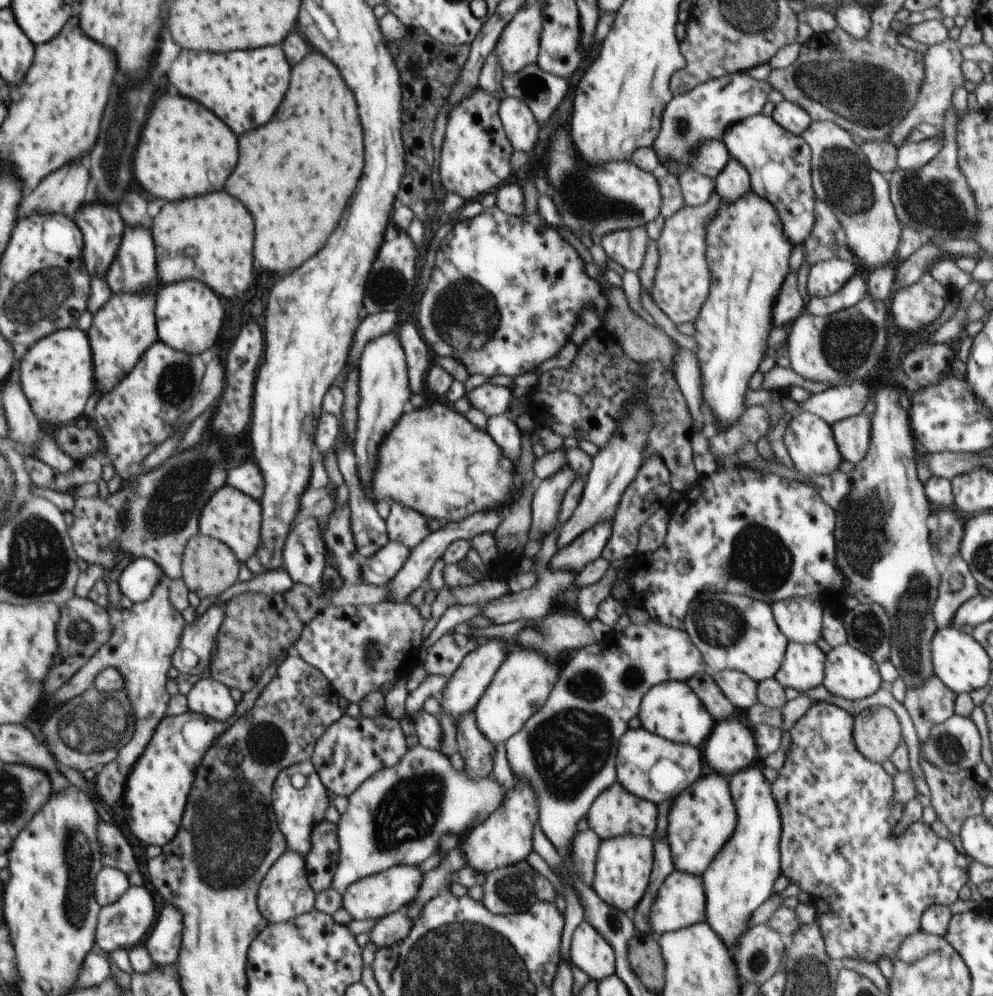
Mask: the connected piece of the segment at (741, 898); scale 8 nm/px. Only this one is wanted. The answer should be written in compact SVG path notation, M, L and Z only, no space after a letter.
M754 765L744 771L734 773L729 777L730 794L736 806L737 824L732 838L724 844L718 856L702 876L704 896L706 896L706 923L724 942L728 952L734 944L738 944L740 936L744 936L750 928L750 916L774 893L775 881L781 876L780 840L782 822L776 800L772 798L771 784L764 778L764 774Z

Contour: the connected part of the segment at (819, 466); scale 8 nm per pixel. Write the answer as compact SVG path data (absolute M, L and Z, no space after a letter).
M802 412L788 422L784 445L794 463L794 467L807 476L825 476L837 472L842 464L842 454L838 452L838 446L834 442L831 426L822 418L818 418L810 412Z

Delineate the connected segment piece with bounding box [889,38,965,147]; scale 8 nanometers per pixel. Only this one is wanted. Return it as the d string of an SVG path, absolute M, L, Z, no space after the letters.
M948 38L940 44L936 44L936 46L929 47L926 53L924 53L924 84L918 90L916 104L902 118L902 122L896 124L896 128L890 132L889 141L894 146L899 147L904 144L904 141L910 136L910 132L922 123L942 128L942 124L945 122L946 111L953 107L953 92L958 86L963 86L965 80L960 68L964 58L960 48L958 48L959 45L958 42Z

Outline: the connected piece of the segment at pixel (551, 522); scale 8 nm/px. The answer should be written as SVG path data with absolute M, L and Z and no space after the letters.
M570 466L546 480L536 488L531 503L532 529L529 539L534 542L542 541L551 531L559 526L558 512L564 496L577 479L574 470Z

